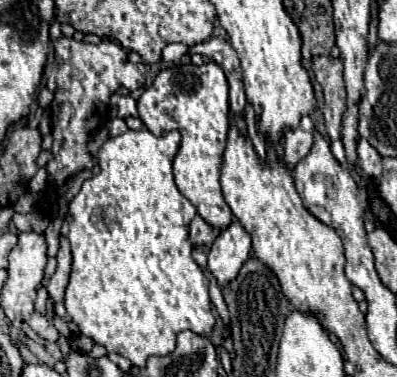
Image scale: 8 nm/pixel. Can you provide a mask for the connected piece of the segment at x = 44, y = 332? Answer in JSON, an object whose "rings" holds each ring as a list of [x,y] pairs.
{"rings":[[[33,313],[31,315],[31,319],[29,319],[29,325],[31,325],[31,329],[35,331],[35,333],[39,333],[43,339],[47,339],[47,341],[51,341],[51,343],[55,343],[57,339],[59,339],[59,331],[53,327],[53,323],[45,317],[45,315],[41,315],[41,313]]]}

